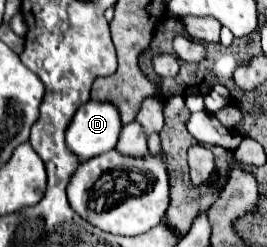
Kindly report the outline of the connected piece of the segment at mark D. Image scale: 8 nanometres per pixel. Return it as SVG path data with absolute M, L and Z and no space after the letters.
M100 100L82 104L66 130L68 148L84 162L112 150L120 138L118 106Z

